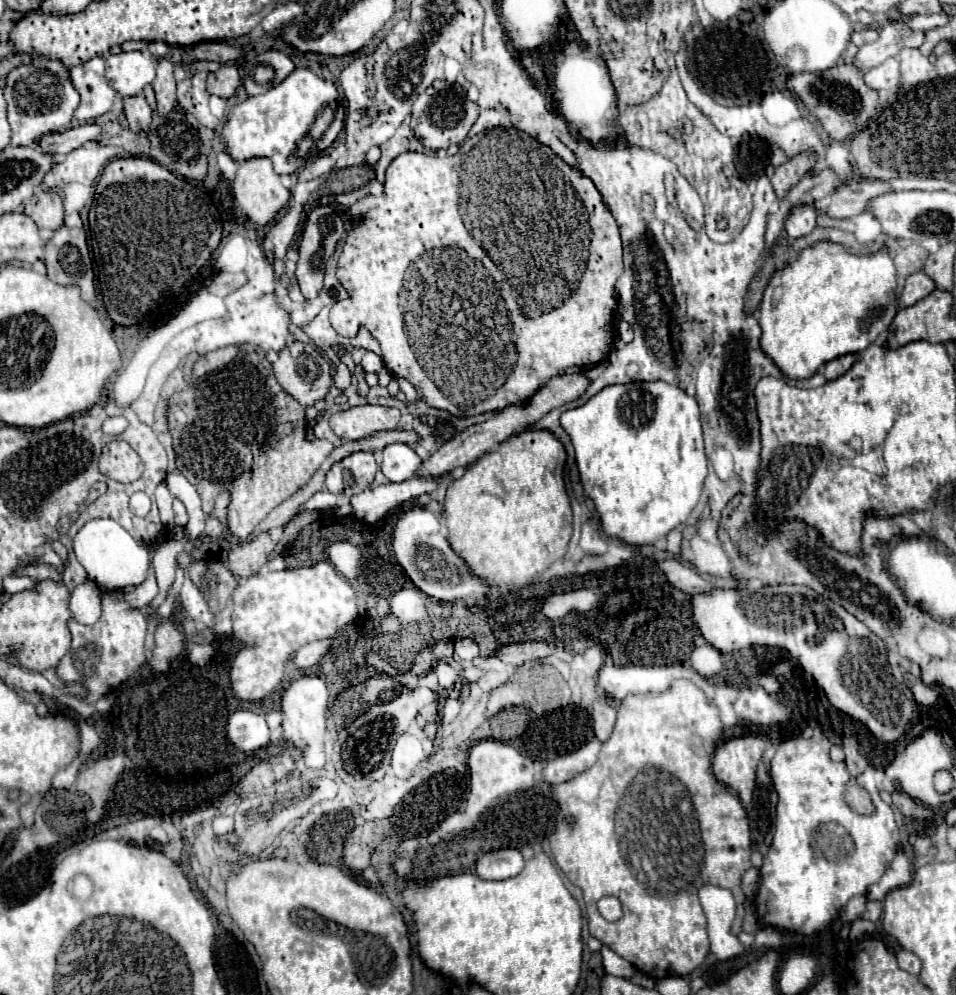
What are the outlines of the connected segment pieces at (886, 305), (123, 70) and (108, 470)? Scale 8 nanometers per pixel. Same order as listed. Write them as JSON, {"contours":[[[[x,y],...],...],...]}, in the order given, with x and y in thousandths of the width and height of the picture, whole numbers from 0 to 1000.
{"contours":[[[[860,241],[843,247],[831,263],[810,273],[795,310],[797,352],[822,378],[845,380],[864,364],[883,356],[897,356],[929,334],[937,318],[937,267],[927,249],[912,255],[889,255],[881,245]]],[[[126,52],[111,58],[113,84],[128,96],[146,94],[163,76],[165,60],[153,52]]],[[[119,442],[107,450],[103,470],[109,478],[121,484],[140,484],[146,480],[151,466],[136,448],[132,448],[126,442]]]]}

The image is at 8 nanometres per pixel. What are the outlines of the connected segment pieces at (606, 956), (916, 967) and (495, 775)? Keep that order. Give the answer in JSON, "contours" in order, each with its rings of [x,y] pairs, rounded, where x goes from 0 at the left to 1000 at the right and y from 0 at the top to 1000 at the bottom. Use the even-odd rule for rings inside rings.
{"contours":[[[[630,951],[628,959],[630,959],[630,969],[632,969],[634,979],[646,981],[646,983],[661,983],[665,979],[665,973],[659,967],[655,967],[653,963],[649,963],[640,953]]],[[[941,955],[941,957],[937,959],[937,963],[939,963],[939,971],[941,971],[944,975],[948,975],[948,977],[952,977],[952,979],[962,979],[964,967],[962,967],[962,963],[960,963],[958,959],[954,959],[954,957],[950,957],[950,955]]],[[[515,742],[502,744],[500,748],[496,748],[492,752],[490,772],[492,772],[492,800],[490,800],[487,814],[483,818],[477,816],[477,818],[469,820],[456,834],[452,834],[446,840],[421,842],[416,846],[410,872],[418,882],[427,882],[427,878],[431,878],[433,868],[435,868],[435,858],[439,858],[439,854],[446,854],[450,850],[458,850],[460,846],[473,846],[475,842],[487,840],[490,836],[494,836],[498,832],[498,826],[502,824],[502,818],[506,818],[506,814],[515,808],[515,804],[523,802],[527,798],[540,798],[544,794],[552,794],[559,790],[556,764],[552,760],[544,758],[542,754],[538,754],[531,746],[523,746],[523,744],[515,744]]]]}

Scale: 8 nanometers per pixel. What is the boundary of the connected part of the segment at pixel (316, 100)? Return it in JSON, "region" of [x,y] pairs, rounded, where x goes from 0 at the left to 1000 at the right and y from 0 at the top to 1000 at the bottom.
{"region":[[[310,68],[297,82],[285,86],[280,92],[262,96],[253,105],[245,107],[245,111],[241,113],[241,117],[234,125],[232,137],[247,163],[253,163],[253,161],[259,161],[266,157],[278,157],[285,161],[289,175],[308,175],[324,159],[333,157],[331,153],[345,149],[349,145],[349,141],[360,133],[360,115],[362,115],[362,109],[360,109],[358,94],[354,92],[354,88],[347,80],[335,78],[326,70]]]}

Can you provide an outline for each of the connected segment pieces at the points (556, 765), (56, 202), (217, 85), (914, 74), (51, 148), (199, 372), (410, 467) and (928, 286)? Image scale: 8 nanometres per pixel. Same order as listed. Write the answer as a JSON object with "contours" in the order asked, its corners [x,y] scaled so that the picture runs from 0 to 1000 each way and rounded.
{"contours":[[[[621,742],[615,748],[611,748],[611,754],[603,754],[598,758],[592,758],[592,760],[586,760],[586,762],[573,766],[567,776],[569,784],[573,788],[586,788],[586,786],[596,784],[603,776],[609,776],[623,766],[628,750],[630,750],[630,746],[626,742]]],[[[59,193],[38,195],[25,207],[25,215],[29,215],[40,225],[40,229],[59,231],[65,227],[65,219],[67,219],[65,199]]],[[[234,64],[226,72],[218,74],[218,92],[230,98],[243,98],[251,86],[251,74],[247,66]]],[[[950,48],[941,52],[941,68],[944,68],[944,80],[946,80],[942,83],[942,93],[954,90],[960,84],[969,84],[981,76],[979,66],[958,48],[956,50]]],[[[94,125],[94,127],[79,127],[69,133],[59,133],[59,135],[48,135],[42,139],[40,149],[48,155],[71,155],[77,149],[103,141],[105,139],[105,127]]],[[[236,348],[236,350],[230,350],[230,352],[224,352],[220,356],[209,358],[203,366],[203,378],[213,378],[226,370],[236,368],[247,358],[247,354],[249,354],[247,348]]],[[[406,446],[400,452],[400,474],[408,484],[423,484],[433,480],[441,462],[427,446]]],[[[956,273],[950,277],[948,281],[948,287],[946,287],[946,293],[941,297],[941,306],[946,308],[954,308],[958,304],[962,304],[964,299],[969,299],[971,295],[975,295],[979,291],[979,285],[977,281],[967,275],[967,273]]]]}

